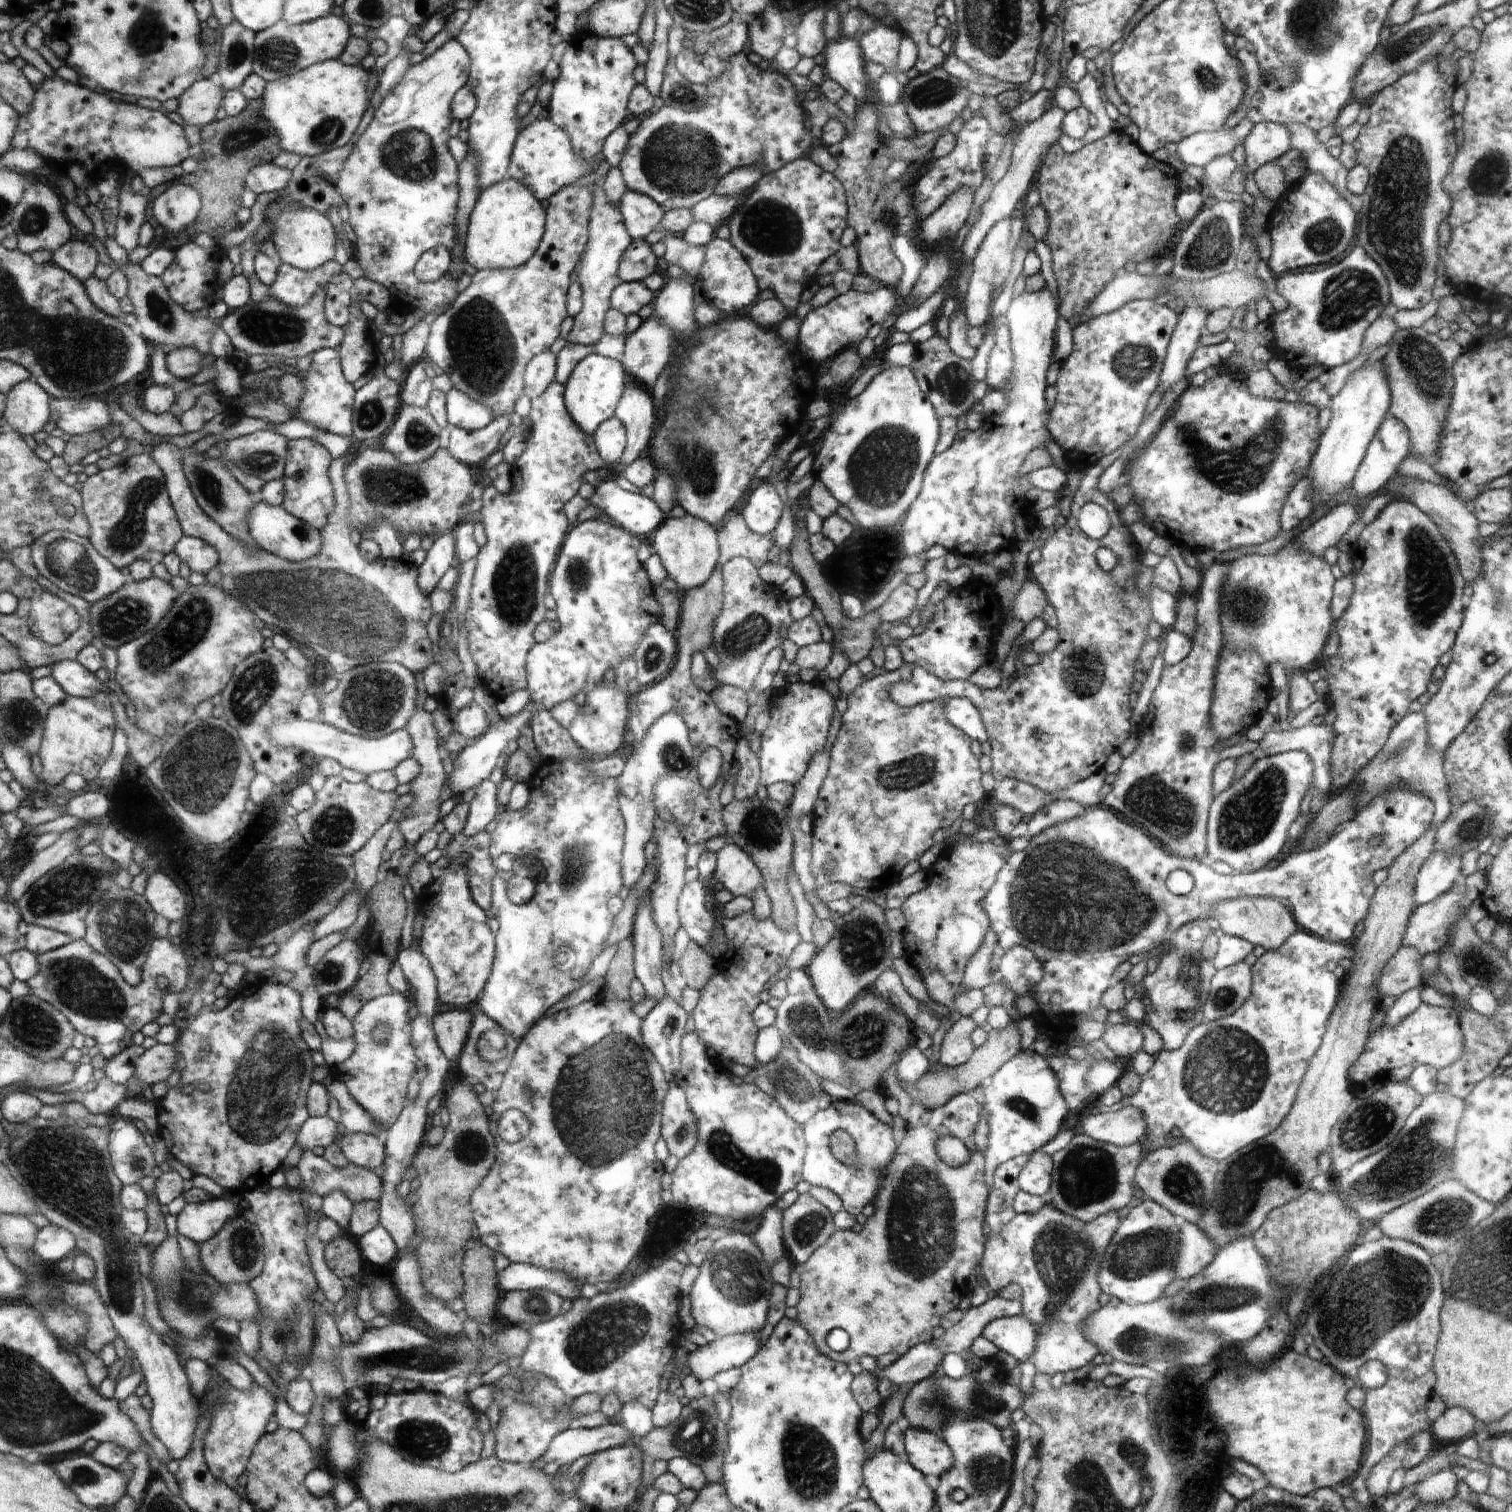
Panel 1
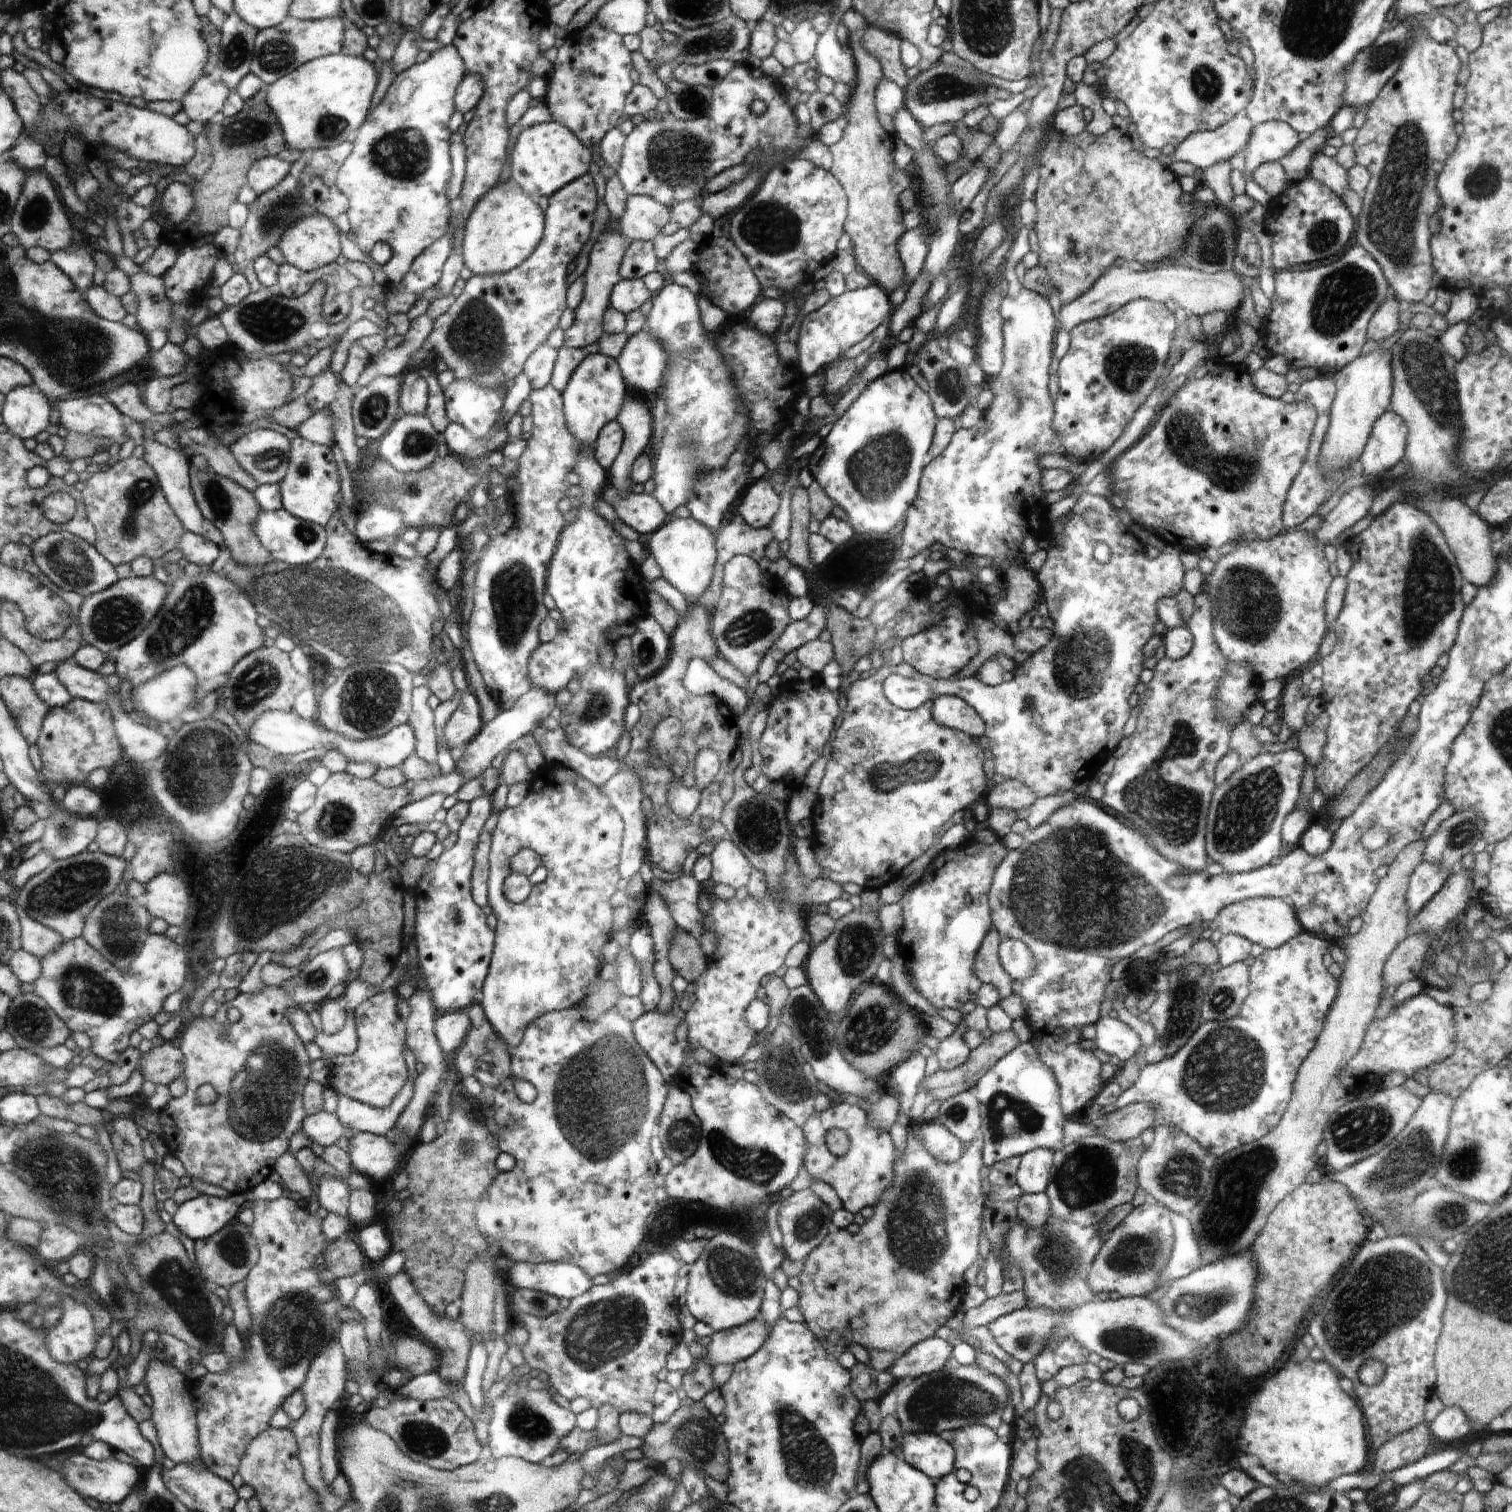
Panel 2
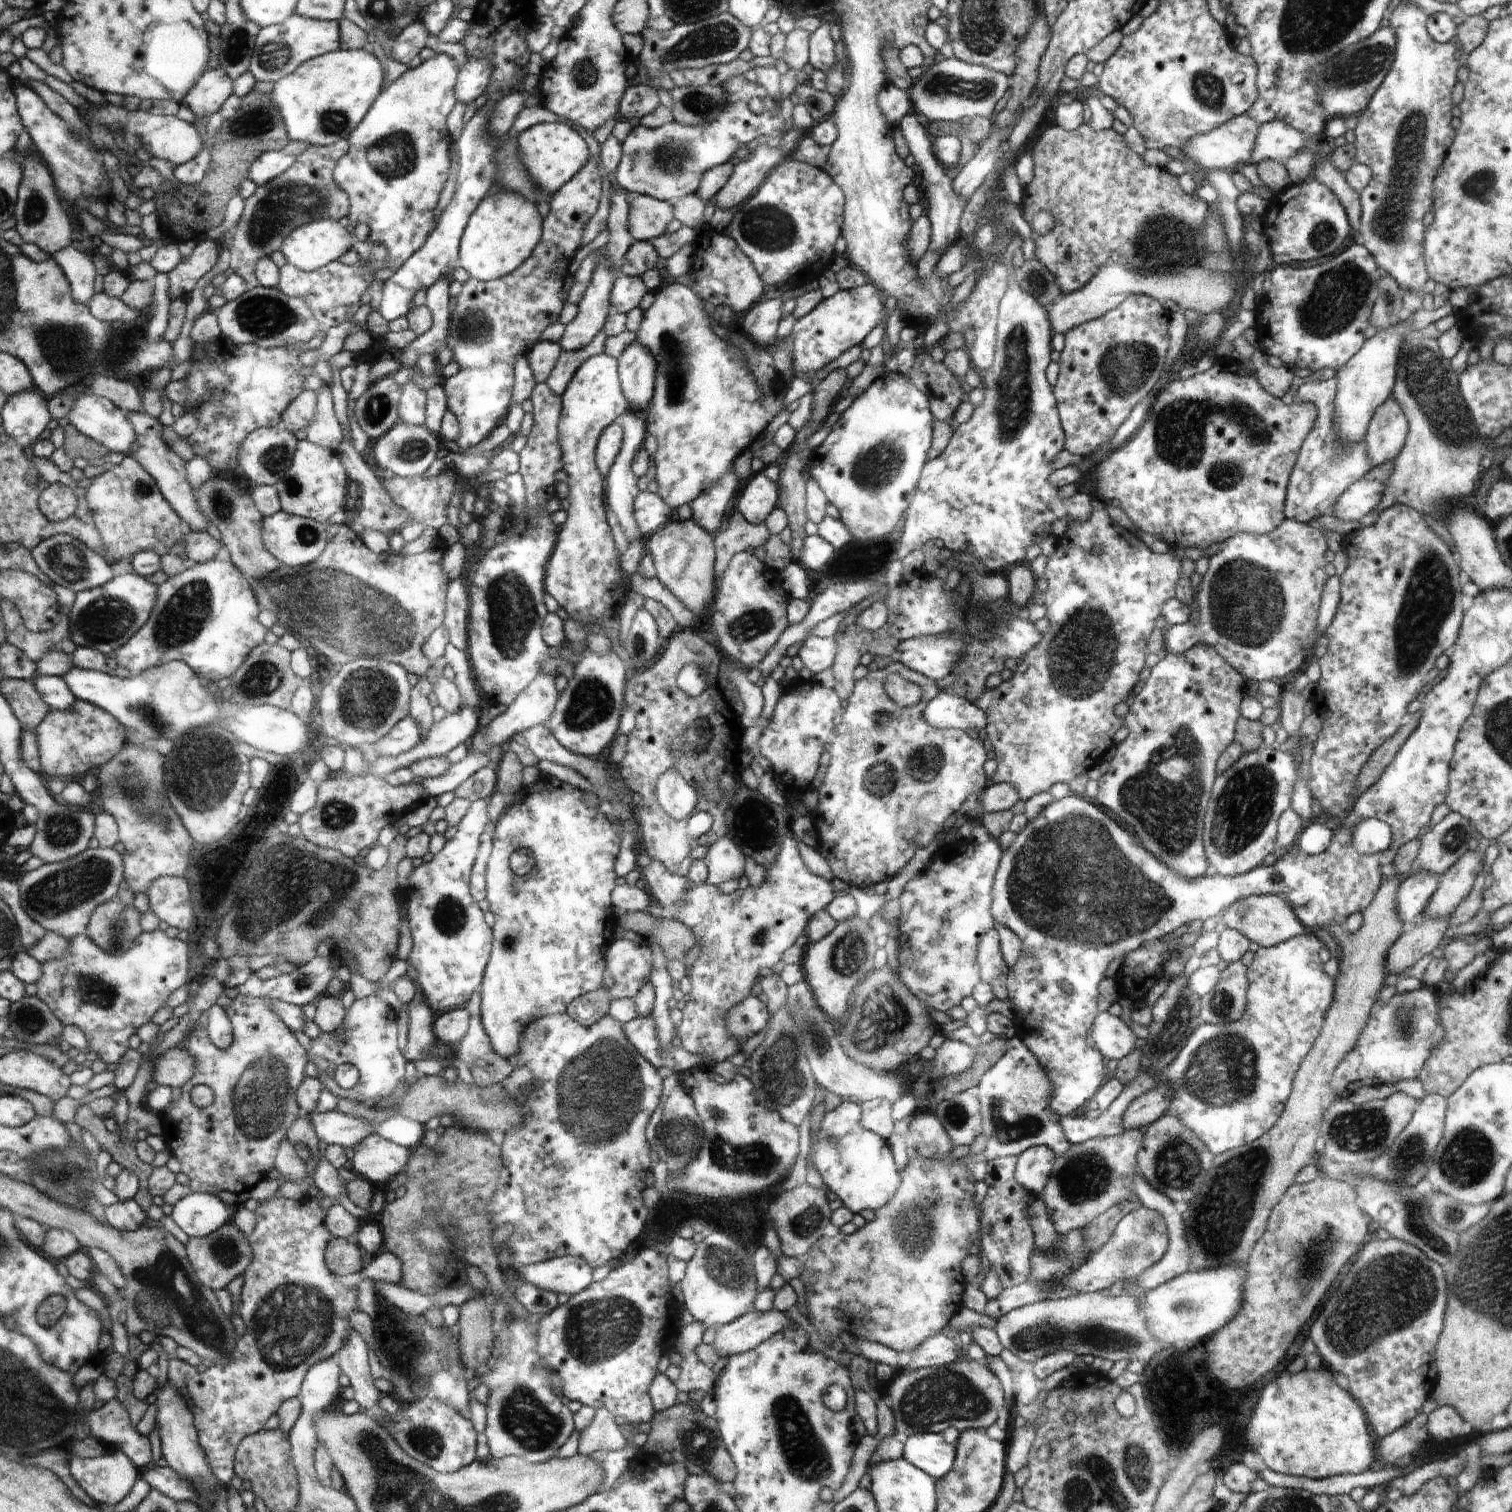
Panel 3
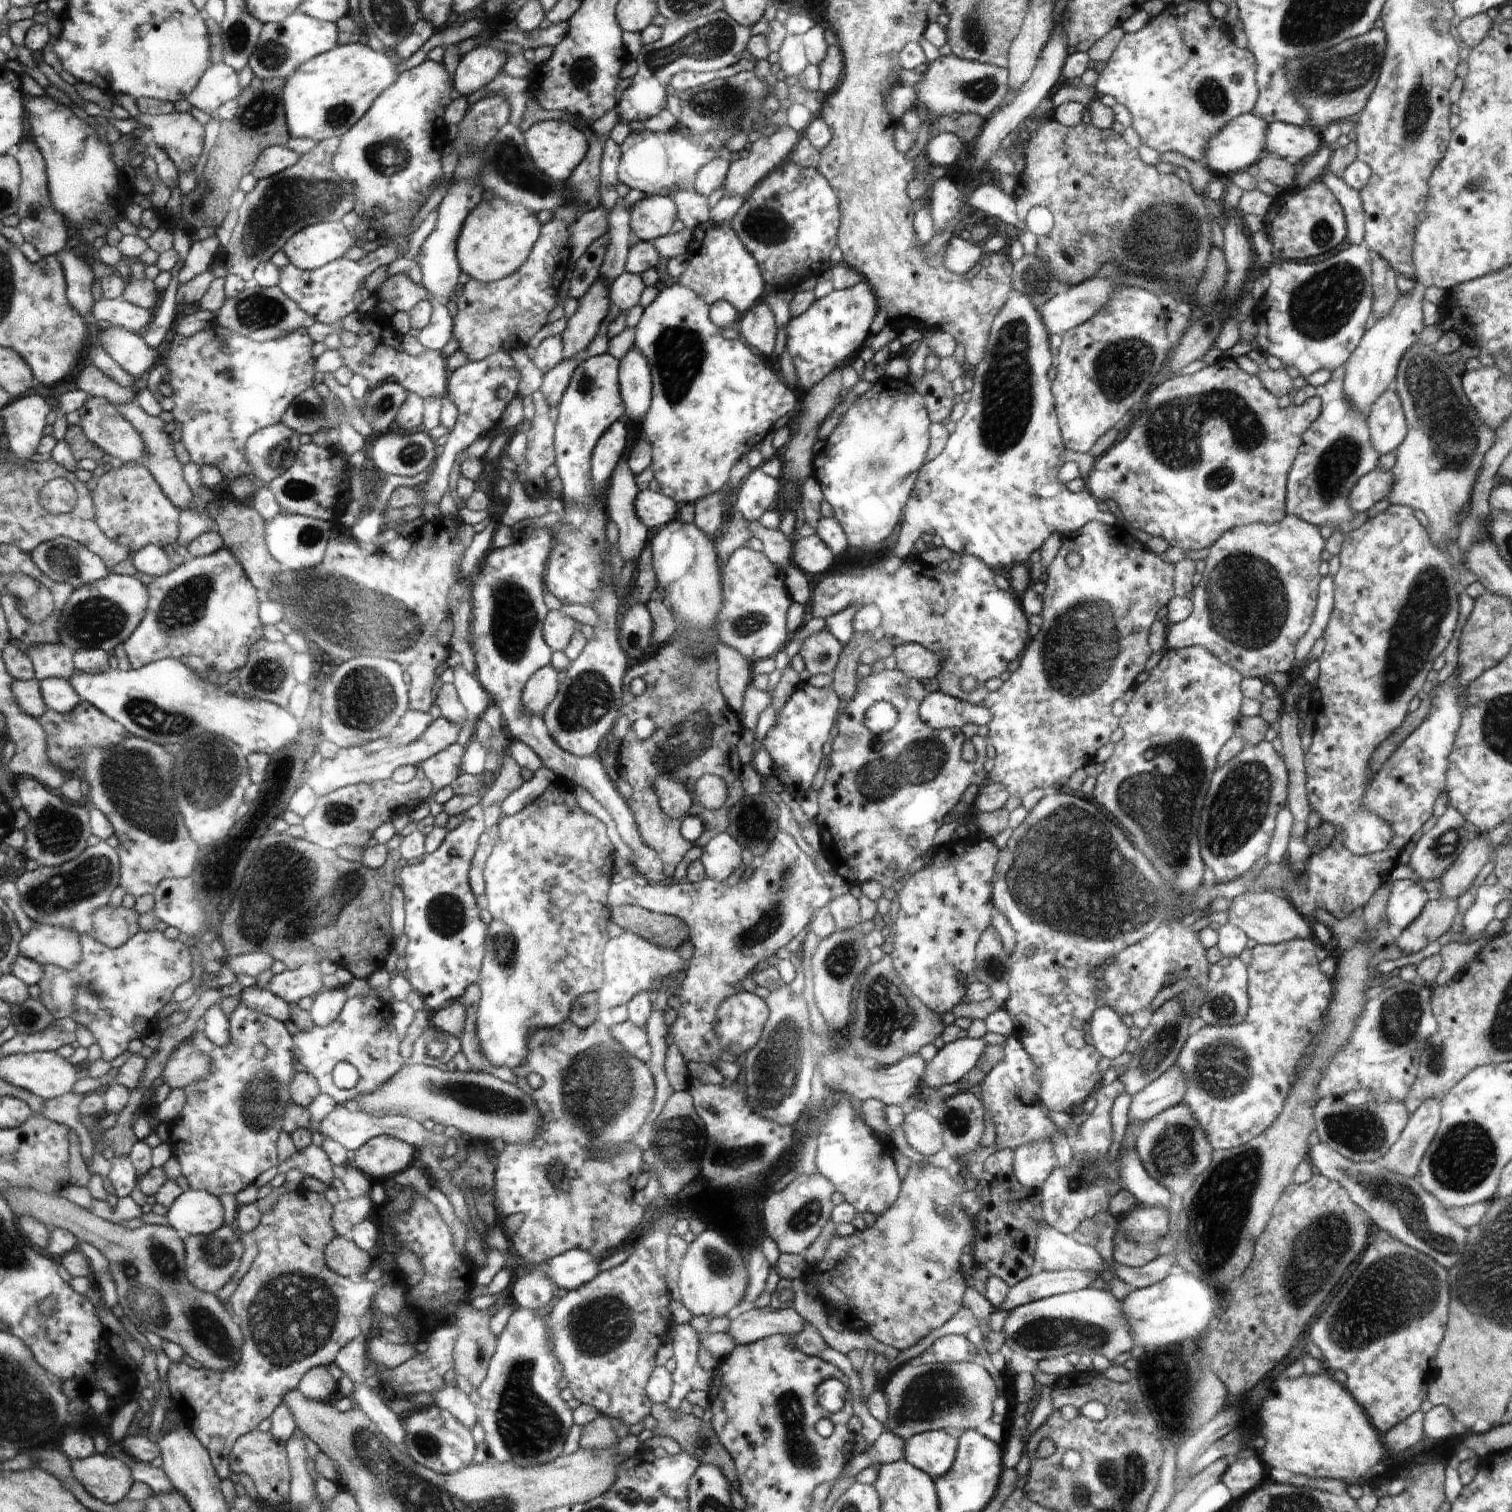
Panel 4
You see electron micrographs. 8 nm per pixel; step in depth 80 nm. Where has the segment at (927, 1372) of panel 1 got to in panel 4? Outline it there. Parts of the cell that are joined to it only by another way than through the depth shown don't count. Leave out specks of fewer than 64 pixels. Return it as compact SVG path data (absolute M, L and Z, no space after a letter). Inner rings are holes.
M944 1335L931 1346L936 1363L974 1362L970 1351L972 1346L966 1335Z

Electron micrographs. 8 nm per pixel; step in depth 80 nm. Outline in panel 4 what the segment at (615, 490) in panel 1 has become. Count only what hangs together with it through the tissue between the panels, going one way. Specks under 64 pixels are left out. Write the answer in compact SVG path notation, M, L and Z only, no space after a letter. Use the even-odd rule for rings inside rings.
M650 489L639 491L635 507L640 522L648 528L664 528L678 518L678 504L669 496Z

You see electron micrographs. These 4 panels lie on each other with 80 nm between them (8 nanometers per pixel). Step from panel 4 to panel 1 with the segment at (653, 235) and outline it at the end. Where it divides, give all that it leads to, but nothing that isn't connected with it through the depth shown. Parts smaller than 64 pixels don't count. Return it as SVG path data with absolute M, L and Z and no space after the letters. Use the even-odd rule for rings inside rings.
M627 189L619 206L632 239L644 239L648 233L660 229L665 210L649 196Z

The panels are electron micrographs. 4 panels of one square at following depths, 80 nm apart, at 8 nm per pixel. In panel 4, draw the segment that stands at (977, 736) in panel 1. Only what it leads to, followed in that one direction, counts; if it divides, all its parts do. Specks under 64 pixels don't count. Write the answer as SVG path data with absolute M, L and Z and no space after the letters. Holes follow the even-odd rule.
M942 690L923 695L920 713L921 718L934 730L961 729L966 723L982 726L992 720L992 713L982 704L961 701Z

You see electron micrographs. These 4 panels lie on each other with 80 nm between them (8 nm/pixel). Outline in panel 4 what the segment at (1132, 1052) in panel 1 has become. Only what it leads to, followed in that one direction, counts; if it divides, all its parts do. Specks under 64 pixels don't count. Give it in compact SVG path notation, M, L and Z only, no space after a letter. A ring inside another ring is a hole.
M1106 1006L1094 1010L1094 1016L1090 1019L1089 1037L1094 1048L1110 1060L1119 1057L1131 1039L1121 1016Z

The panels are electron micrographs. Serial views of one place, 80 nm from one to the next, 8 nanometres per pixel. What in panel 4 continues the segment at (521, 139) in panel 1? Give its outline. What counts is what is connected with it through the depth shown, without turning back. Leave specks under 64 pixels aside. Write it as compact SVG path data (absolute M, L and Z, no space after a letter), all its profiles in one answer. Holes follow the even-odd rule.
M566 120L536 122L525 131L524 135L526 146L536 166L560 182L566 182L576 166L588 155L589 142L584 134L567 124Z

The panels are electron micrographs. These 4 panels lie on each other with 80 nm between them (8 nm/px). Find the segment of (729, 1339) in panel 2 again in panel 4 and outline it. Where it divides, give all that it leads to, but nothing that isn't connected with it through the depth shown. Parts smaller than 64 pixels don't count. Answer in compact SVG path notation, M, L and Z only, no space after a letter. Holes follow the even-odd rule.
M747 1307L730 1321L728 1333L736 1345L748 1345L772 1335L796 1335L802 1331L804 1319L793 1307L789 1309Z

